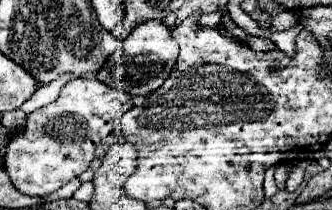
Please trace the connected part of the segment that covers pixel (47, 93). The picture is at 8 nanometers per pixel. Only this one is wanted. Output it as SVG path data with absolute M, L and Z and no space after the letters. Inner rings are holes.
M63 74L61 78L57 78L57 82L47 84L45 88L39 88L39 90L21 106L21 110L23 110L25 114L31 114L33 110L43 108L45 104L51 104L55 98L59 98L59 88L63 88L63 86L61 86L61 80L71 80L71 74L69 74L69 76Z

